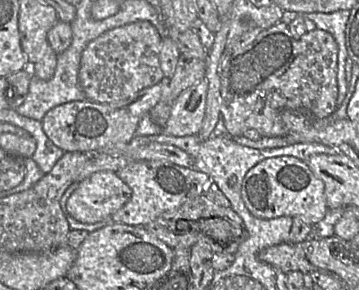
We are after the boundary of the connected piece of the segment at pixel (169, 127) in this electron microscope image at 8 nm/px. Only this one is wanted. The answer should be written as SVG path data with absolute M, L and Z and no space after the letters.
M202 78L183 91L175 100L162 132L168 135L197 136L206 112L208 81Z

